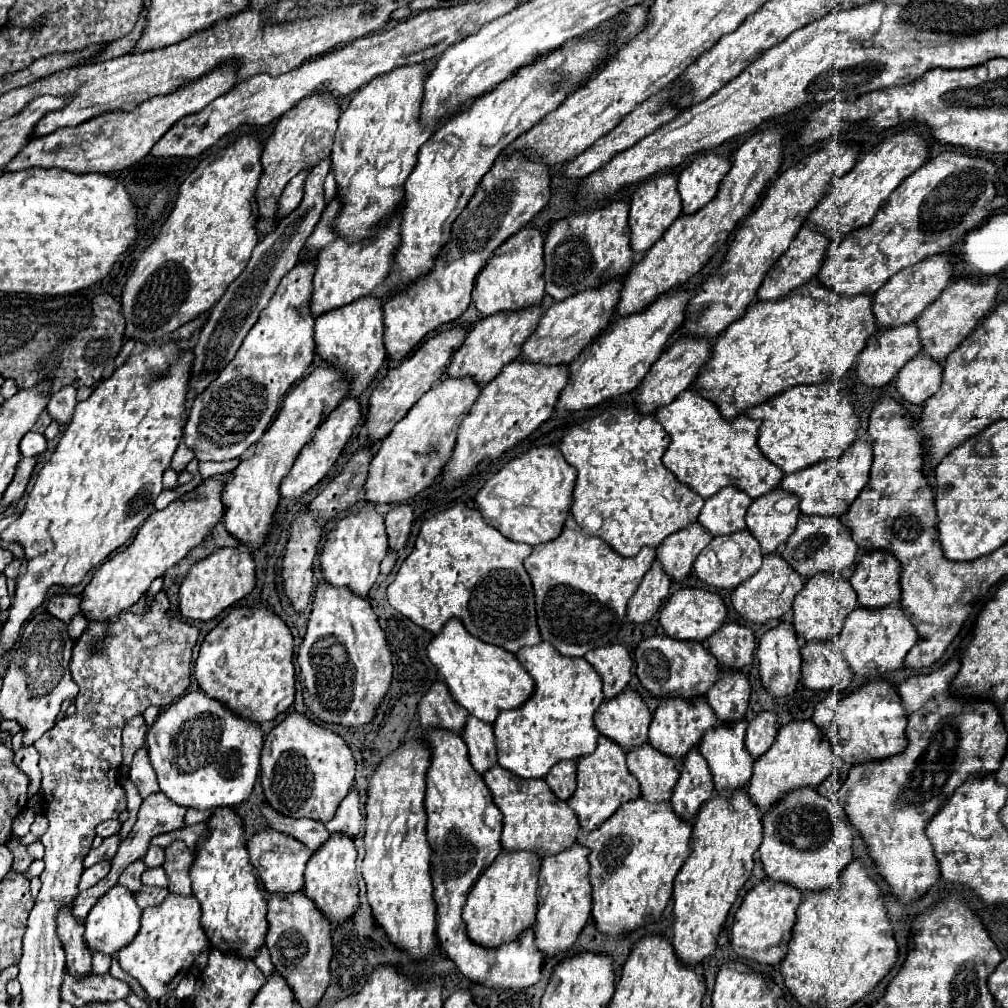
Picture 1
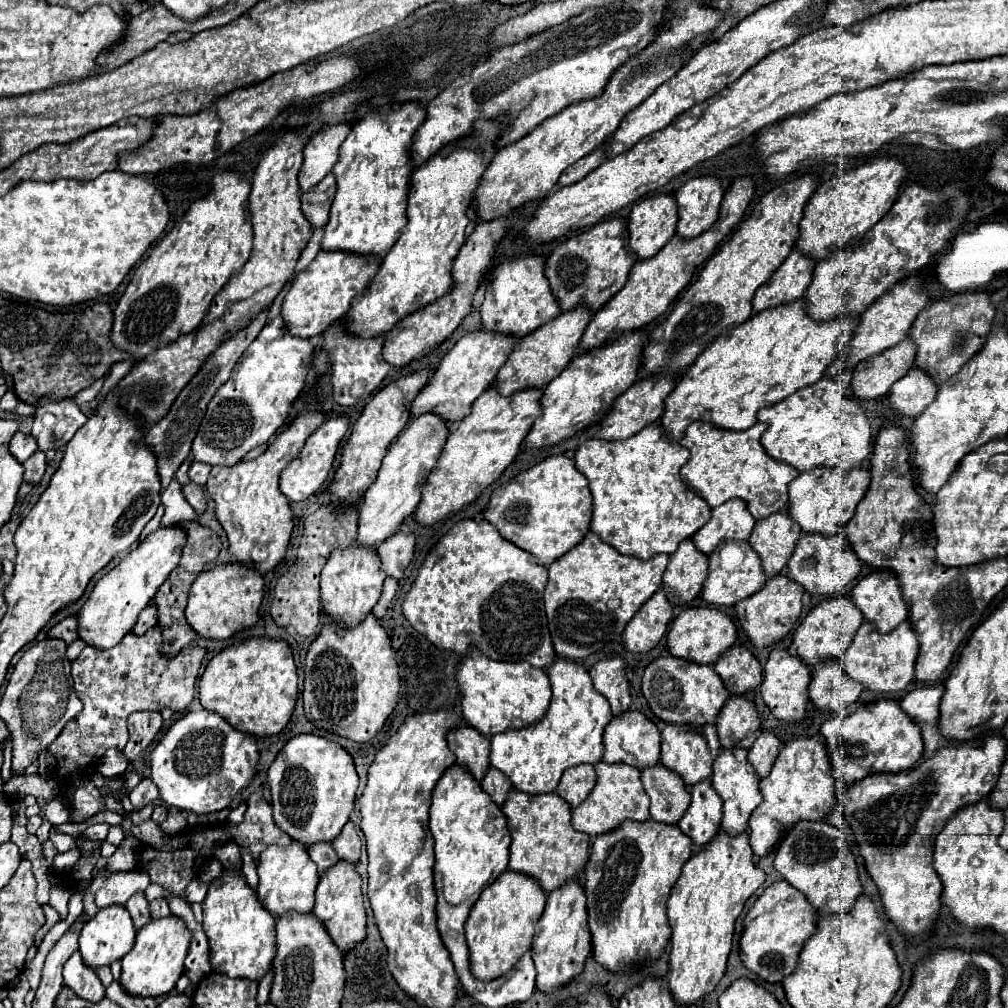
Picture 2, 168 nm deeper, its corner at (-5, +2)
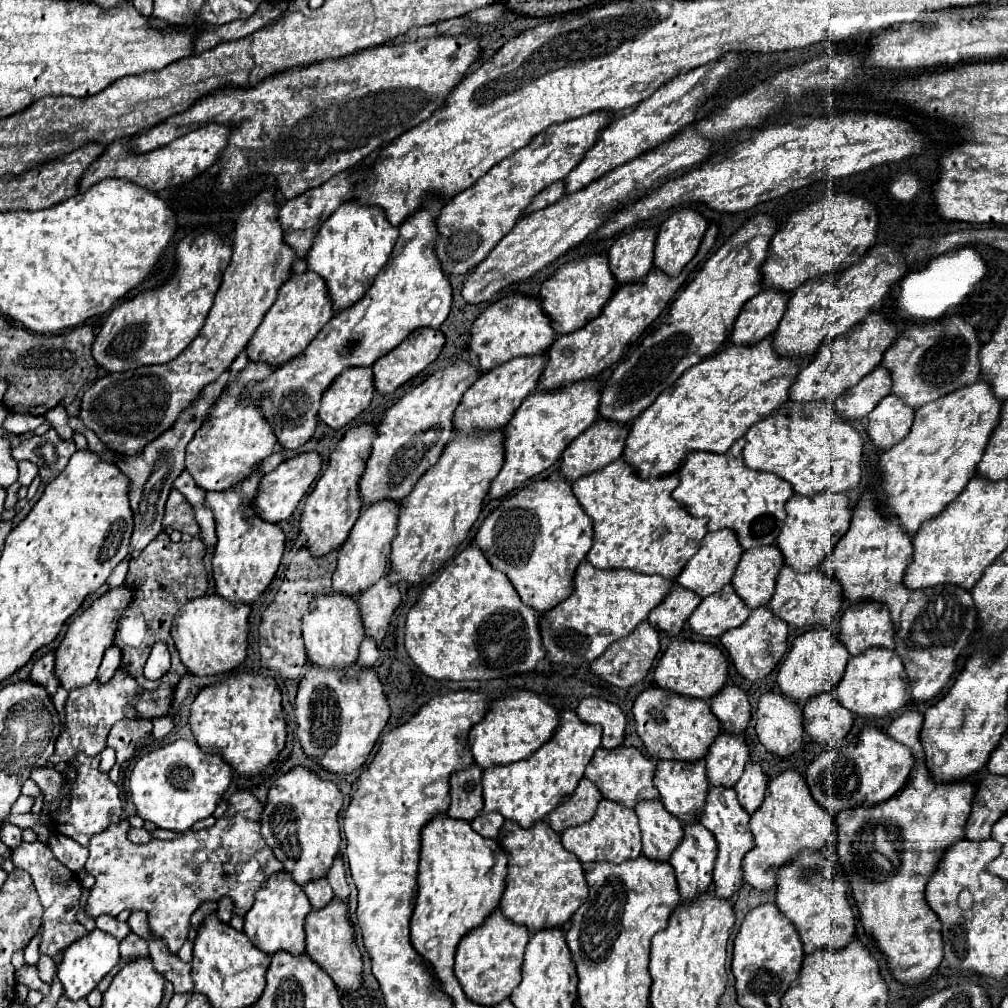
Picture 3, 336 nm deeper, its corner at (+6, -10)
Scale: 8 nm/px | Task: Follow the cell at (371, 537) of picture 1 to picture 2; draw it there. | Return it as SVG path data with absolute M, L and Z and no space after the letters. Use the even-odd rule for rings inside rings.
M354 543L344 551L332 551L320 577L322 611L344 621L346 627L360 623L376 605L382 593L384 579L386 575L384 571L380 571L380 557L376 555L376 549L360 547L358 543Z

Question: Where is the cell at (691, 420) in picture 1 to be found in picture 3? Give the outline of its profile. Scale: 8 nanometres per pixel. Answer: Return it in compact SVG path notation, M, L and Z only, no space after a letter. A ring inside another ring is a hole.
M737 439L727 453L689 453L685 465L679 469L679 487L673 491L673 499L683 505L693 517L707 517L709 531L731 529L739 537L743 549L755 549L775 545L785 521L785 503L791 499L793 489L785 479L773 473L761 473L745 467L741 451L745 439Z

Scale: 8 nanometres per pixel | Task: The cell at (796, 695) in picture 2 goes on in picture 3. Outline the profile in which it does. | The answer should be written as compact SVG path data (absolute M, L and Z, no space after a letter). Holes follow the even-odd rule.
M765 693L759 699L759 709L757 709L757 737L759 743L773 755L779 757L789 757L797 753L803 745L803 713L799 703L791 703L785 699L781 693Z

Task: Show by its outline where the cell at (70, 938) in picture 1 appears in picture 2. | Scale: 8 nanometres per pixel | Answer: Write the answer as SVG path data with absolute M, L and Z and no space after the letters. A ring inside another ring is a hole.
M72 953L72 957L64 965L64 983L74 989L74 993L86 1001L98 1003L104 997L104 985L100 983L98 975L94 973L92 967L88 967L82 959L80 953Z

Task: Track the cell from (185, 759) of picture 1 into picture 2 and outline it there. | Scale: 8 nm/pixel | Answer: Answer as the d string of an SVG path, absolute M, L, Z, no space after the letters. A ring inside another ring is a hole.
M198 709L188 711L168 727L150 755L150 771L164 803L208 815L226 809L252 783L258 759L258 741L254 735L244 735L228 725L226 719L220 719L220 715Z

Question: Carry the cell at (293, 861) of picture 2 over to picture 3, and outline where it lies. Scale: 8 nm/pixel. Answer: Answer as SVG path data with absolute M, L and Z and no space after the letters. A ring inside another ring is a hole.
M285 871L275 873L269 877L265 887L257 891L255 903L251 911L245 915L243 933L249 937L249 941L265 951L267 955L275 955L277 951L287 951L291 955L303 955L305 953L305 917L309 915L309 899L305 899L303 887L299 887Z

